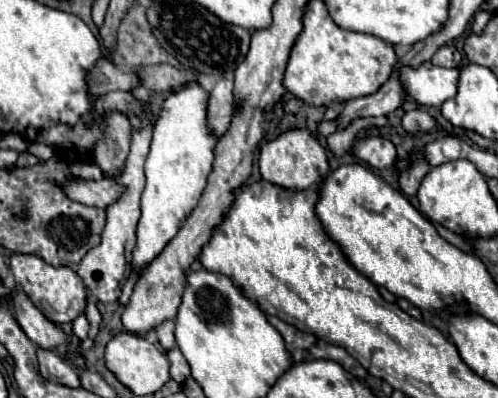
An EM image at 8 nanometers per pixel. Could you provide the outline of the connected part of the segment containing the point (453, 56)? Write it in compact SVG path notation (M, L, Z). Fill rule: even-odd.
M442 45L430 59L432 65L436 67L446 67L446 69L456 69L460 67L460 61L462 61L462 55L456 51L454 45Z

